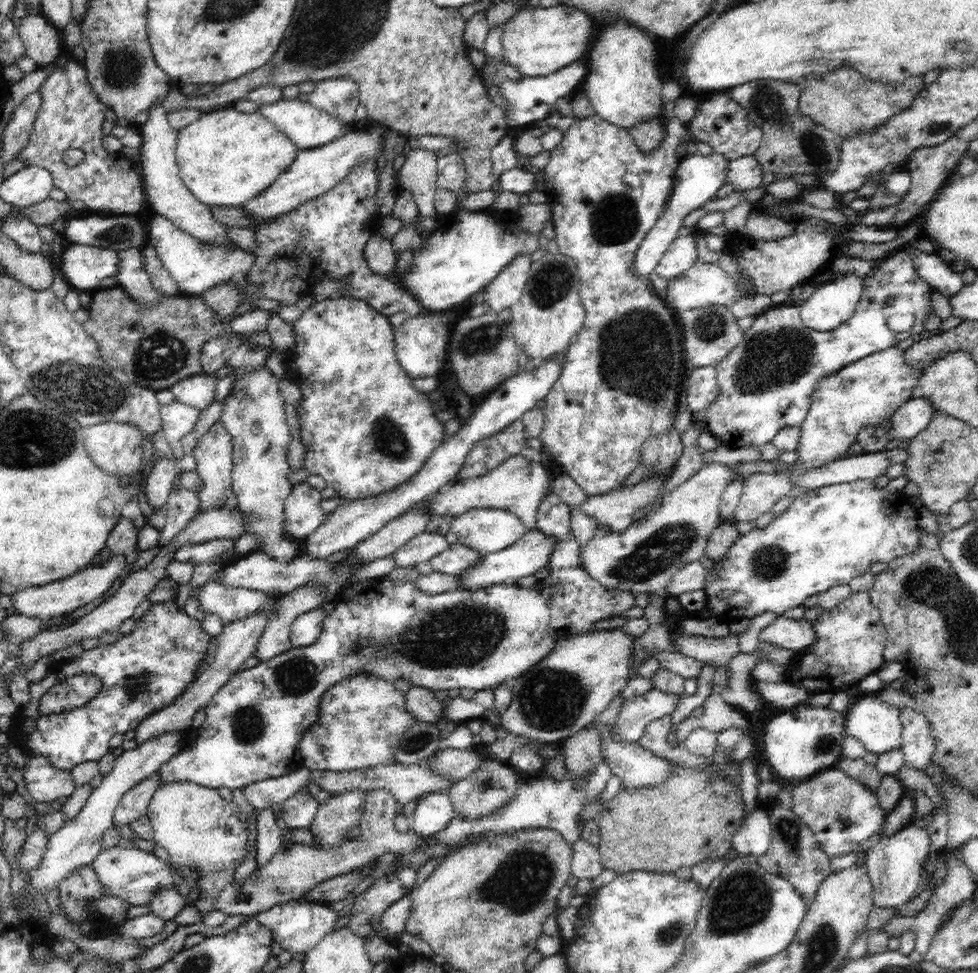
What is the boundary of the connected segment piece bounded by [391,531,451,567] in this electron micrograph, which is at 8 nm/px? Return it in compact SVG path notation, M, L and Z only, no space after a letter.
M424 531L412 538L408 544L404 544L402 548L395 550L391 557L394 558L396 567L415 566L415 564L429 561L433 556L448 550L450 545L446 535Z

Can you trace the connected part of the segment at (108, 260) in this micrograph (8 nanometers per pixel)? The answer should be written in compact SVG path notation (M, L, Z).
M66 244L58 265L64 280L78 292L92 292L101 280L114 276L120 268L118 251L109 248Z

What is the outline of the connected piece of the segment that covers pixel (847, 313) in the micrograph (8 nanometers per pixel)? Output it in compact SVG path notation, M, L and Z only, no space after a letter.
M847 273L823 283L815 288L810 298L804 299L804 304L799 307L801 320L806 329L816 331L830 331L845 324L854 315L862 298L863 279L856 274Z

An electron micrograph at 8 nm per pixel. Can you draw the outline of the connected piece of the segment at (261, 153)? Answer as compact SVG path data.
M232 106L202 113L194 122L178 131L176 160L184 185L204 204L242 207L264 192L294 162L299 148L259 111L244 113Z

